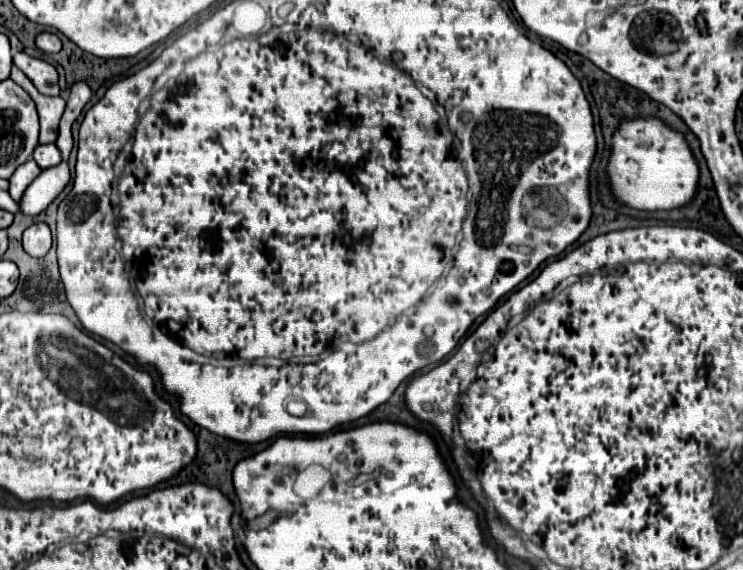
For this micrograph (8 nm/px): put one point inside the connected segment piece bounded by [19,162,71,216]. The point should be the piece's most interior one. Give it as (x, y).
(51, 181)

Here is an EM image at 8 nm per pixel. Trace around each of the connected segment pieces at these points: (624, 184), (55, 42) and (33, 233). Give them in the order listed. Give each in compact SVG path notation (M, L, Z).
M657 118L623 120L613 136L609 158L611 188L617 200L635 210L671 210L685 206L697 192L699 166L683 134L671 130Z
M41 32L35 42L37 42L37 48L47 52L47 54L53 54L53 52L61 50L61 40L53 32Z
M37 222L31 224L25 232L23 232L23 248L27 254L41 258L49 252L51 248L51 230L45 222Z

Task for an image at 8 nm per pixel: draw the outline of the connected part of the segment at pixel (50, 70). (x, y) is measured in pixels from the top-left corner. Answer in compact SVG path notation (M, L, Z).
M19 52L13 56L13 64L21 68L27 78L35 84L35 88L45 96L59 96L59 84L57 84L57 70L39 58L27 56L25 52Z

